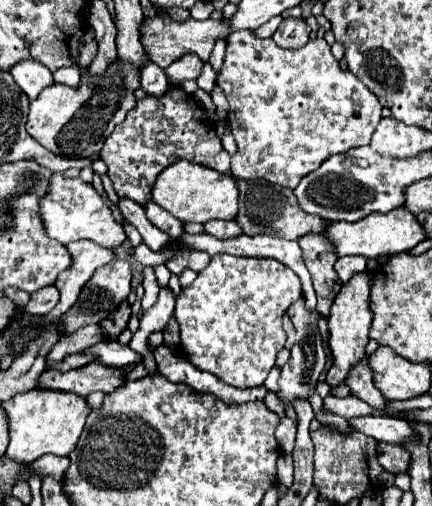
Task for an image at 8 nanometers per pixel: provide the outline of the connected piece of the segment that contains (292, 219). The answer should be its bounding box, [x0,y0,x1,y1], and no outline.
[237,179,327,239]

